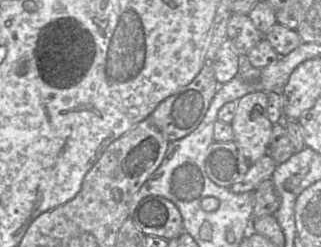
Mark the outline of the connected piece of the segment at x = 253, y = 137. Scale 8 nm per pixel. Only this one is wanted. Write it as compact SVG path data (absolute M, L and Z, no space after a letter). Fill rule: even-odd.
M262 90L241 97L230 125L234 143L249 160L257 160L267 154L273 123L268 117L268 93Z

